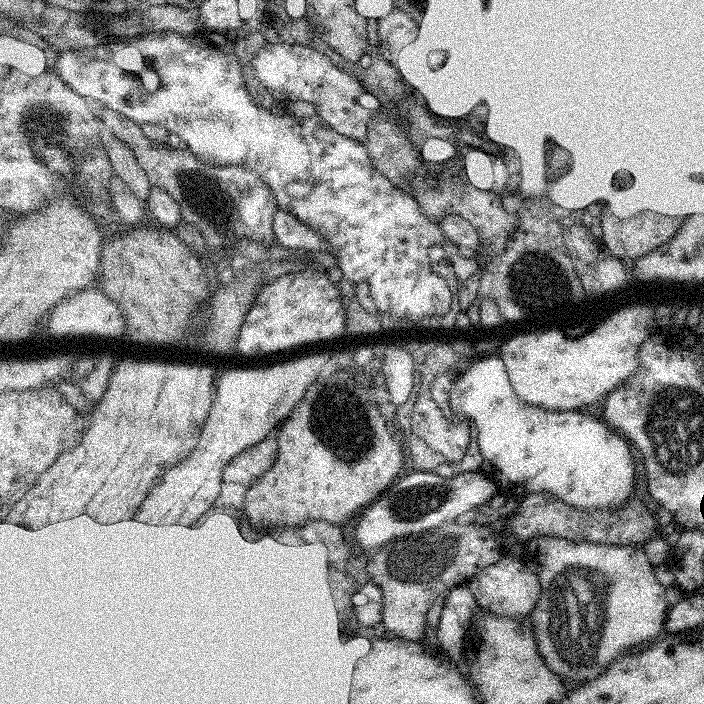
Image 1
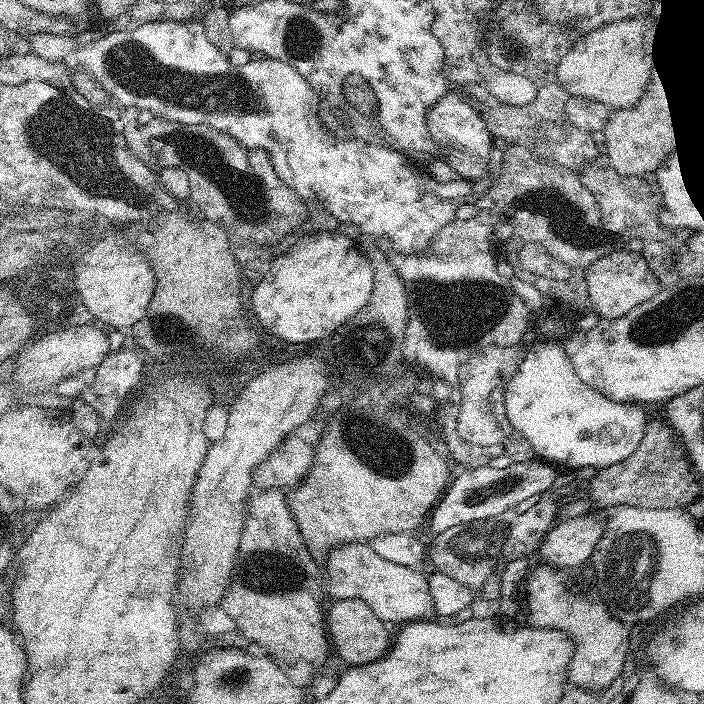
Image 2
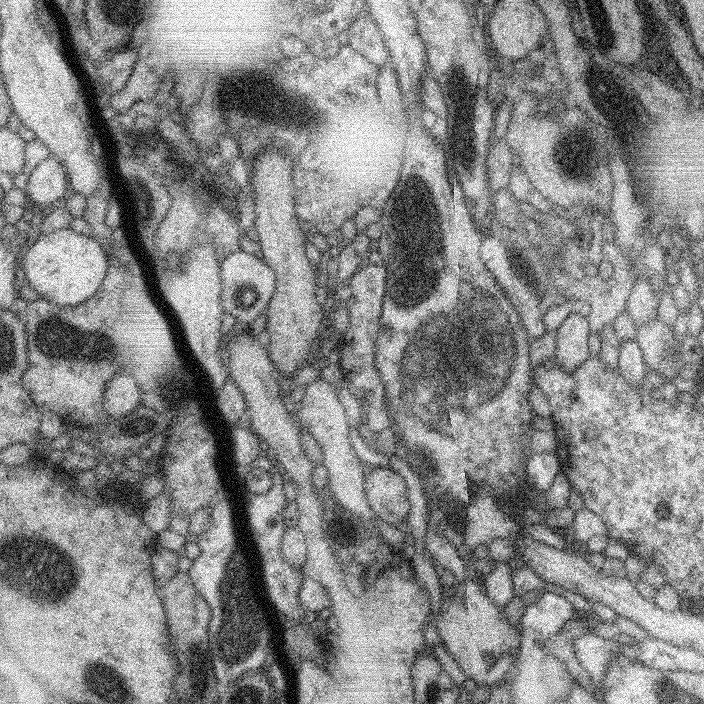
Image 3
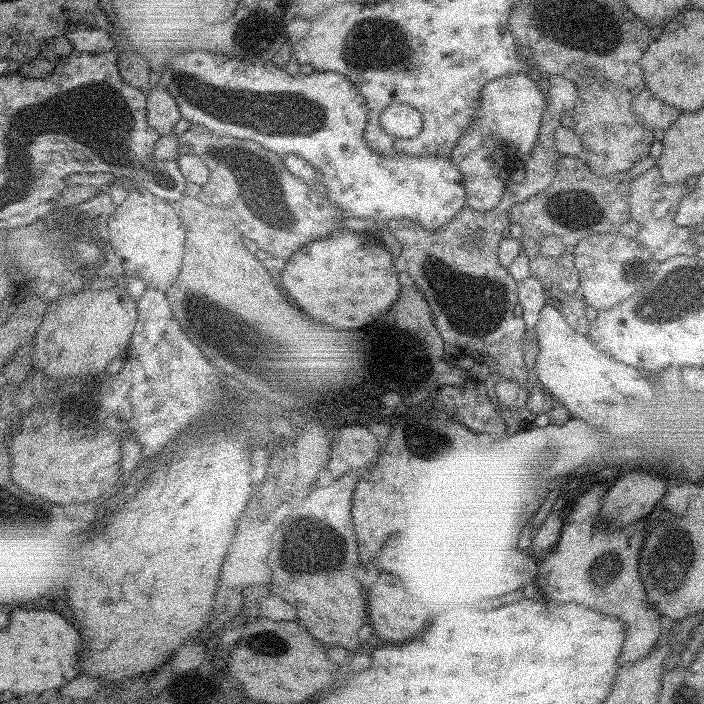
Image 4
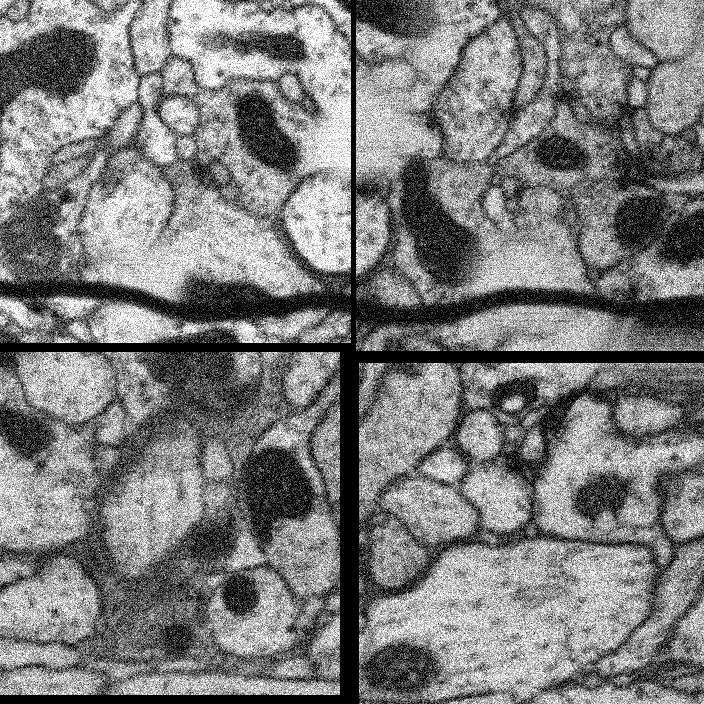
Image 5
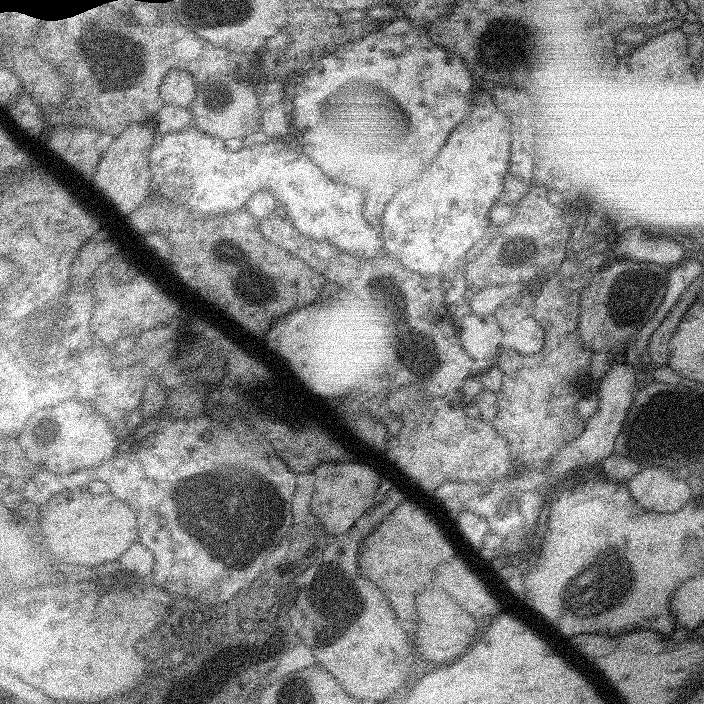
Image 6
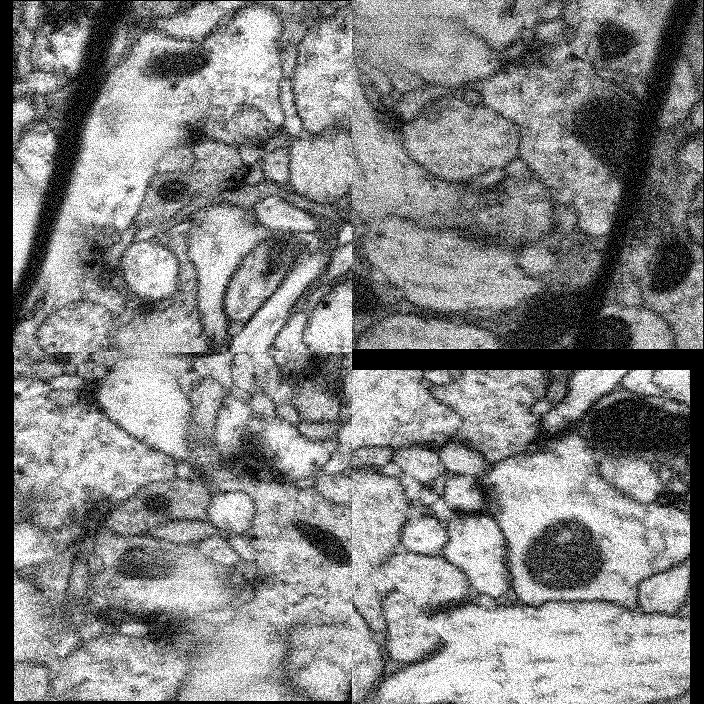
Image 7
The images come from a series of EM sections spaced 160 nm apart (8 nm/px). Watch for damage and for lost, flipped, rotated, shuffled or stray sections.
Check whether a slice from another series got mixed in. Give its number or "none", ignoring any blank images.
3

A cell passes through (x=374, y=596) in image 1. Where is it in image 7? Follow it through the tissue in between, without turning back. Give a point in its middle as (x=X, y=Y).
(x=478, y=542)

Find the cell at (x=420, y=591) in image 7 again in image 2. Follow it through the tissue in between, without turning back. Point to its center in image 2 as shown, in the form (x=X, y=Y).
(x=394, y=592)

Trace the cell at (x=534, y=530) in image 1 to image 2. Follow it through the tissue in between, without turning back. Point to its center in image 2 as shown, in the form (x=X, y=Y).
(x=653, y=477)

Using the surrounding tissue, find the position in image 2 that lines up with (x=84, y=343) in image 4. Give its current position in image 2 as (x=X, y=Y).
(x=45, y=374)

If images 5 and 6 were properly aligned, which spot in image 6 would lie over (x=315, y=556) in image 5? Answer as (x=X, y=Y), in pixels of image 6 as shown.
(x=366, y=653)

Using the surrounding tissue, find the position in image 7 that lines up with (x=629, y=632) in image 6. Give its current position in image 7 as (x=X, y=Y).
(x=595, y=612)

